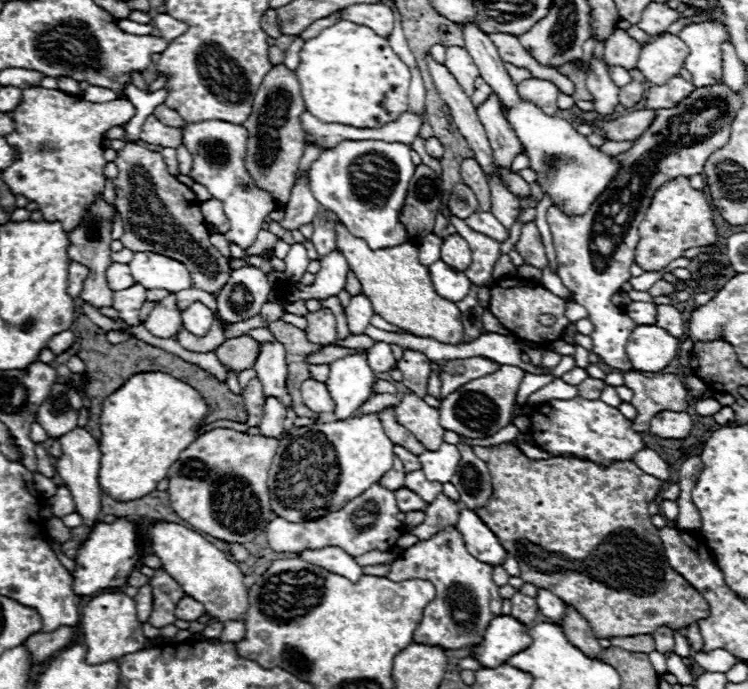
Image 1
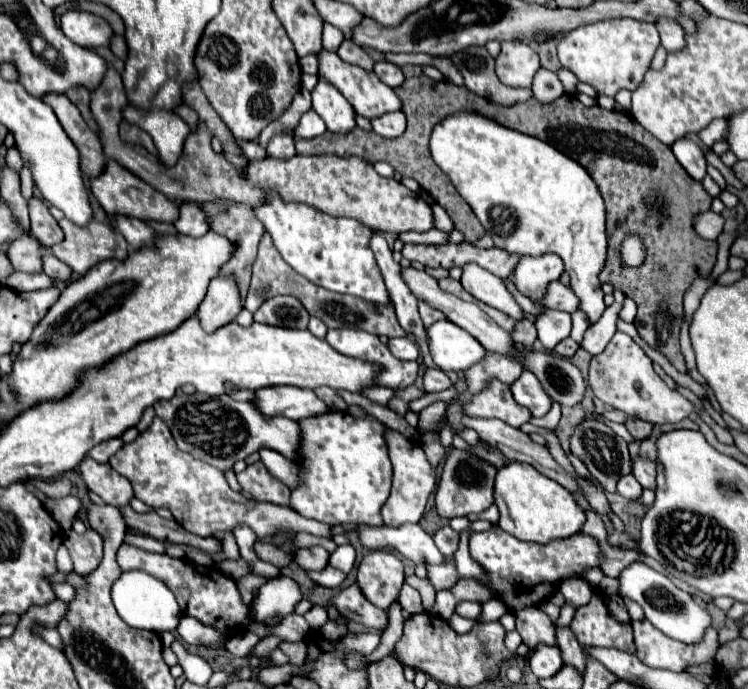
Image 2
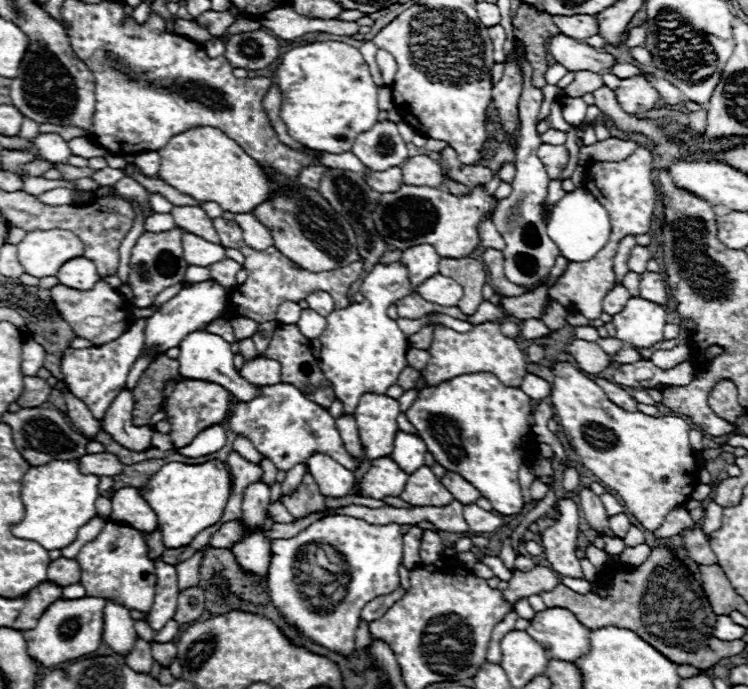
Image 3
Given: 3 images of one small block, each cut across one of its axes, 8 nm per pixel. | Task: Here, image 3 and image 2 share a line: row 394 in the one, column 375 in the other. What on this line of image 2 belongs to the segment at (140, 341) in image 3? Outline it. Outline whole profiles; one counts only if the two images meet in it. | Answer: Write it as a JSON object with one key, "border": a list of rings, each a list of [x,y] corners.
{"border":[[[322,50],[322,52],[318,54],[318,60],[320,60],[320,72],[318,72],[318,74],[324,76],[326,80],[330,80],[340,92],[344,92],[346,100],[354,106],[354,110],[356,110],[360,116],[372,120],[372,118],[382,116],[382,114],[386,114],[386,112],[400,110],[400,106],[402,106],[402,104],[400,104],[400,98],[394,94],[392,88],[388,88],[386,84],[382,84],[374,72],[366,72],[366,70],[362,70],[362,68],[358,68],[358,66],[346,64],[346,62],[342,62],[342,60],[338,58],[338,54],[328,52],[328,50]]]}

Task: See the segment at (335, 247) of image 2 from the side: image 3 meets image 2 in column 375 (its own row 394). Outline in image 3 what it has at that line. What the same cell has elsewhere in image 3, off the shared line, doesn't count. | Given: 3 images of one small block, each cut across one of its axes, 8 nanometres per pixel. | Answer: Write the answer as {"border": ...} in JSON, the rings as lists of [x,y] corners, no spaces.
{"border":[[[274,384],[274,386],[260,386],[260,394],[248,402],[236,402],[230,406],[226,416],[230,424],[230,432],[236,436],[248,438],[254,448],[272,460],[278,470],[290,470],[300,462],[306,462],[314,452],[332,456],[336,462],[344,464],[348,470],[356,470],[356,460],[346,452],[342,438],[336,430],[334,418],[330,412],[316,402],[308,400],[298,388],[292,384]]]}

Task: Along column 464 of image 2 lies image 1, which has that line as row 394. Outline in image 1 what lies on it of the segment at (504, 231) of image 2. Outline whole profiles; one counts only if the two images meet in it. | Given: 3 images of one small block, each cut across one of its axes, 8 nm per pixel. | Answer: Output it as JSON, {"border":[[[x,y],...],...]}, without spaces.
{"border":[[[140,372],[128,378],[102,404],[102,460],[98,472],[102,490],[122,502],[152,492],[166,478],[180,452],[198,438],[206,414],[208,404],[198,390],[166,372]]]}

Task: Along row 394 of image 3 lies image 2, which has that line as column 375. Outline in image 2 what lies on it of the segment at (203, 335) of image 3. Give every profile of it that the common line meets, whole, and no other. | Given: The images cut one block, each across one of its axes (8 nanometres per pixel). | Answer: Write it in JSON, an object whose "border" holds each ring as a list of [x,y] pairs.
{"border":[[[374,234],[372,240],[370,240],[370,248],[372,248],[372,252],[374,252],[376,260],[378,260],[380,270],[382,270],[382,276],[384,276],[386,288],[390,292],[390,298],[394,302],[400,326],[408,334],[412,334],[414,338],[420,338],[420,340],[426,342],[428,340],[426,338],[426,328],[424,328],[424,324],[422,324],[422,320],[418,316],[418,300],[410,292],[406,282],[402,280],[400,266],[392,260],[392,252],[390,252],[386,240],[380,234]]]}

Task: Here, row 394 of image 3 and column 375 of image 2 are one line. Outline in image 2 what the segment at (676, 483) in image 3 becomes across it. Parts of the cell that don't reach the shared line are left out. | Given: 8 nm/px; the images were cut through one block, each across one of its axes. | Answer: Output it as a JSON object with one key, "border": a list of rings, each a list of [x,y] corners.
{"border":[[[374,550],[362,558],[356,584],[364,598],[382,610],[388,610],[390,604],[398,600],[404,578],[404,566],[394,554]]]}

